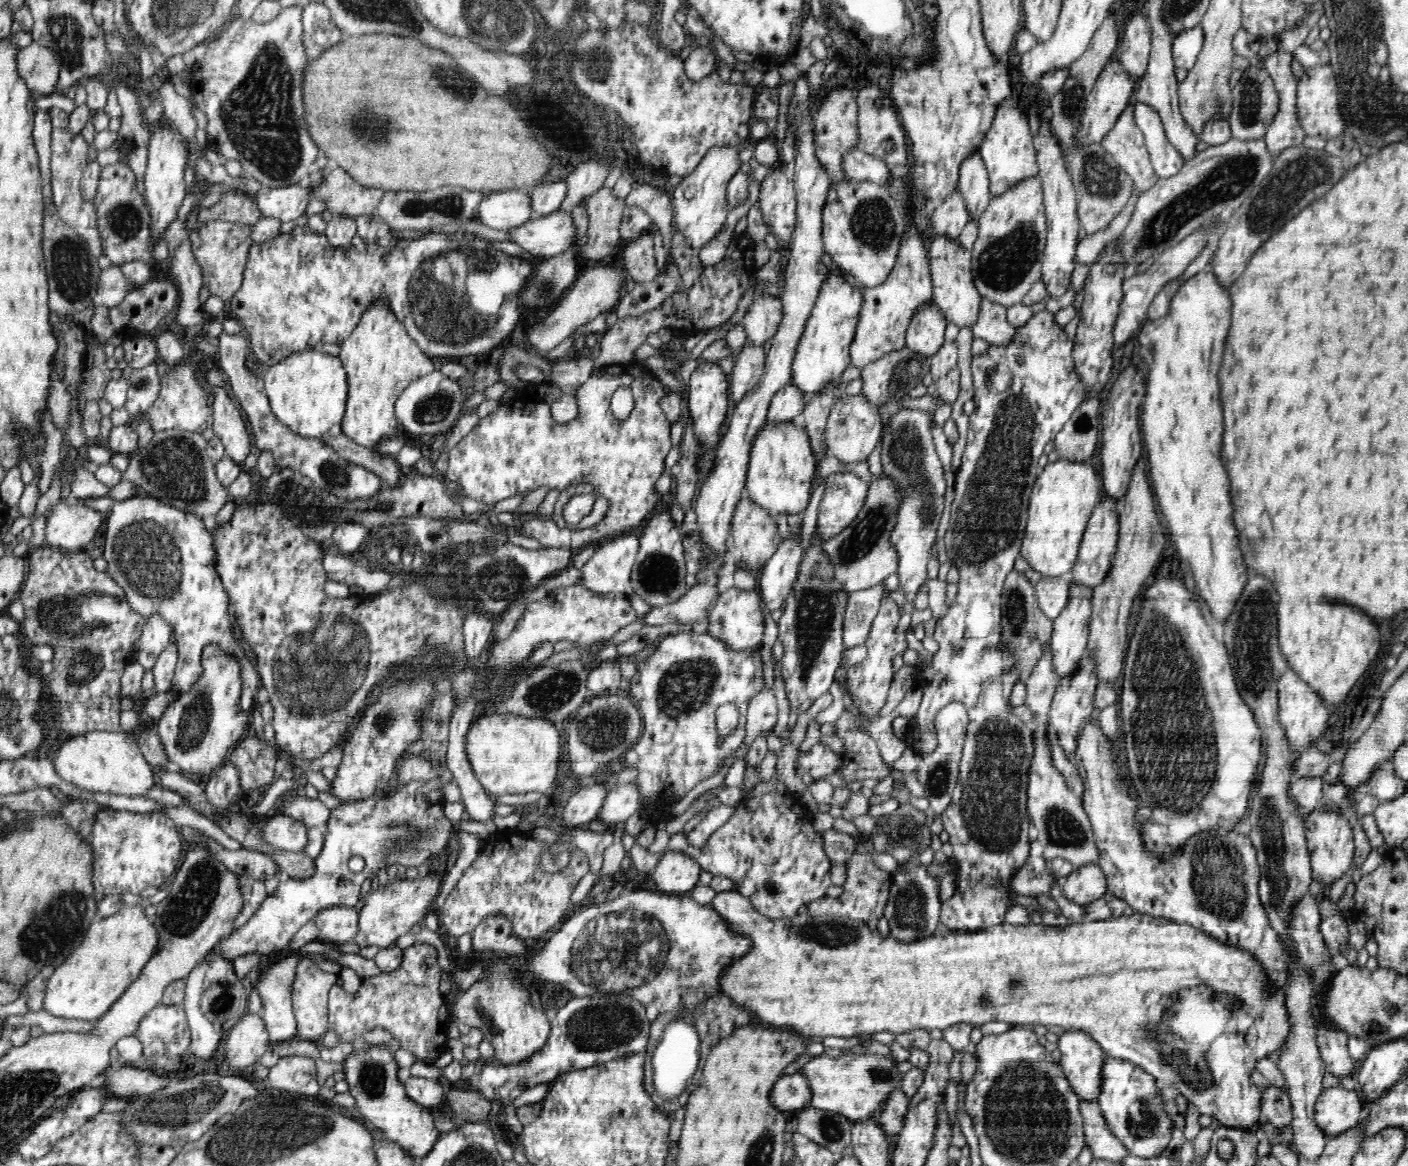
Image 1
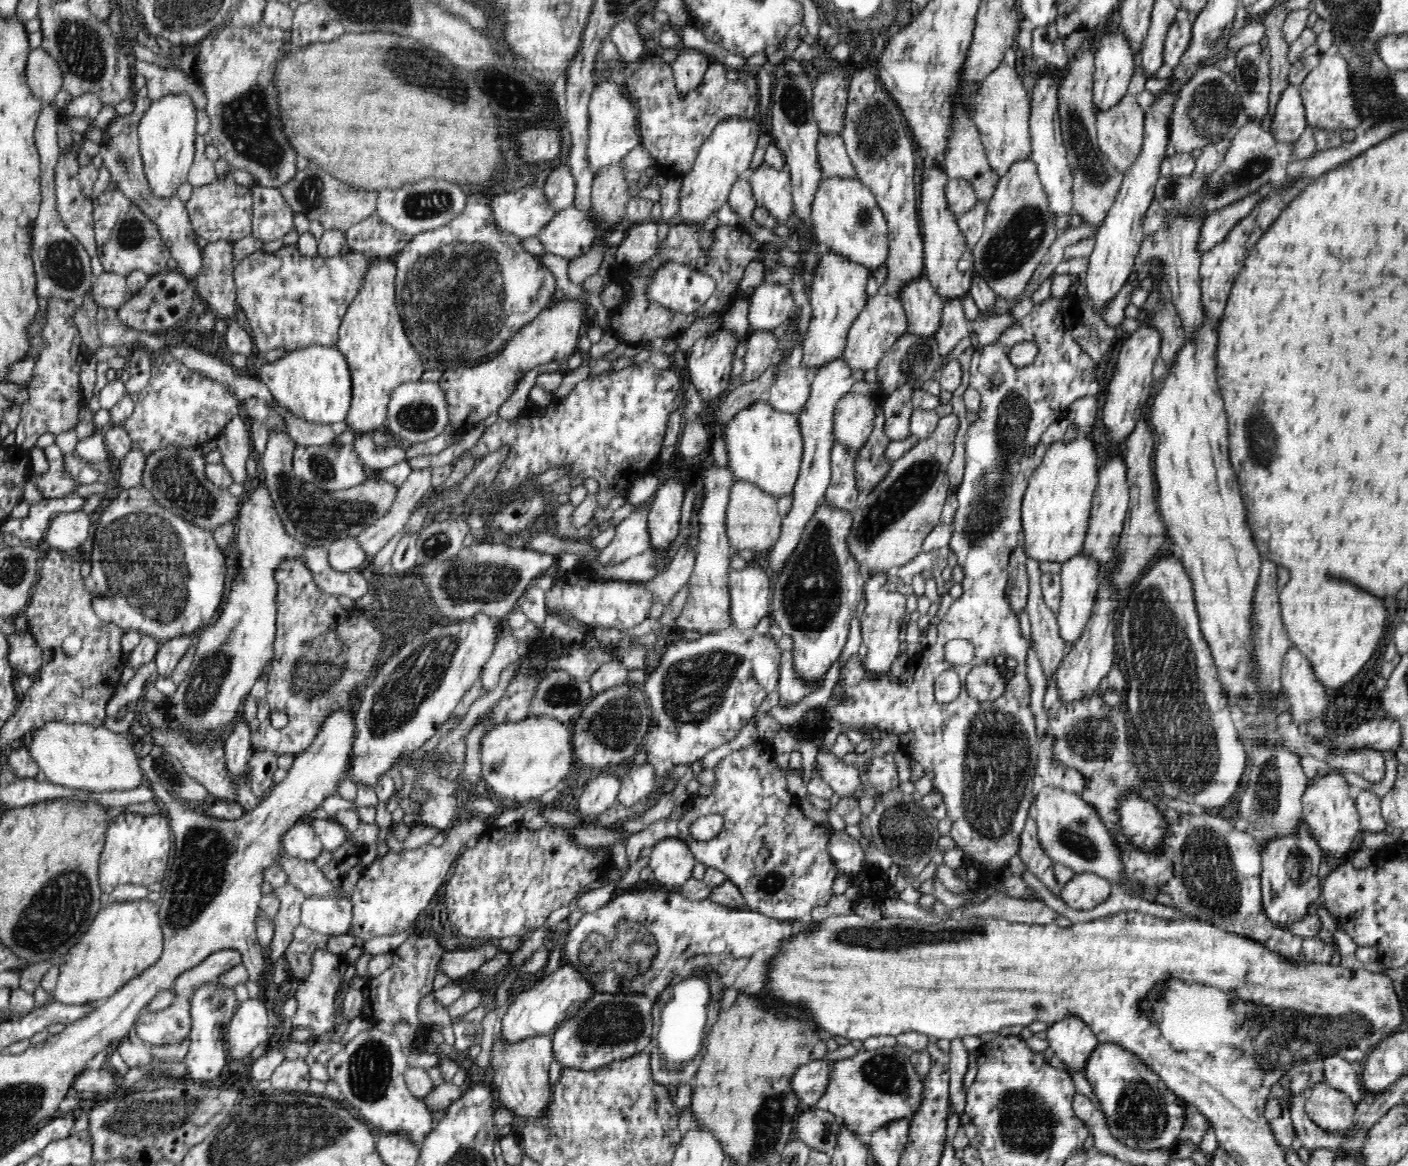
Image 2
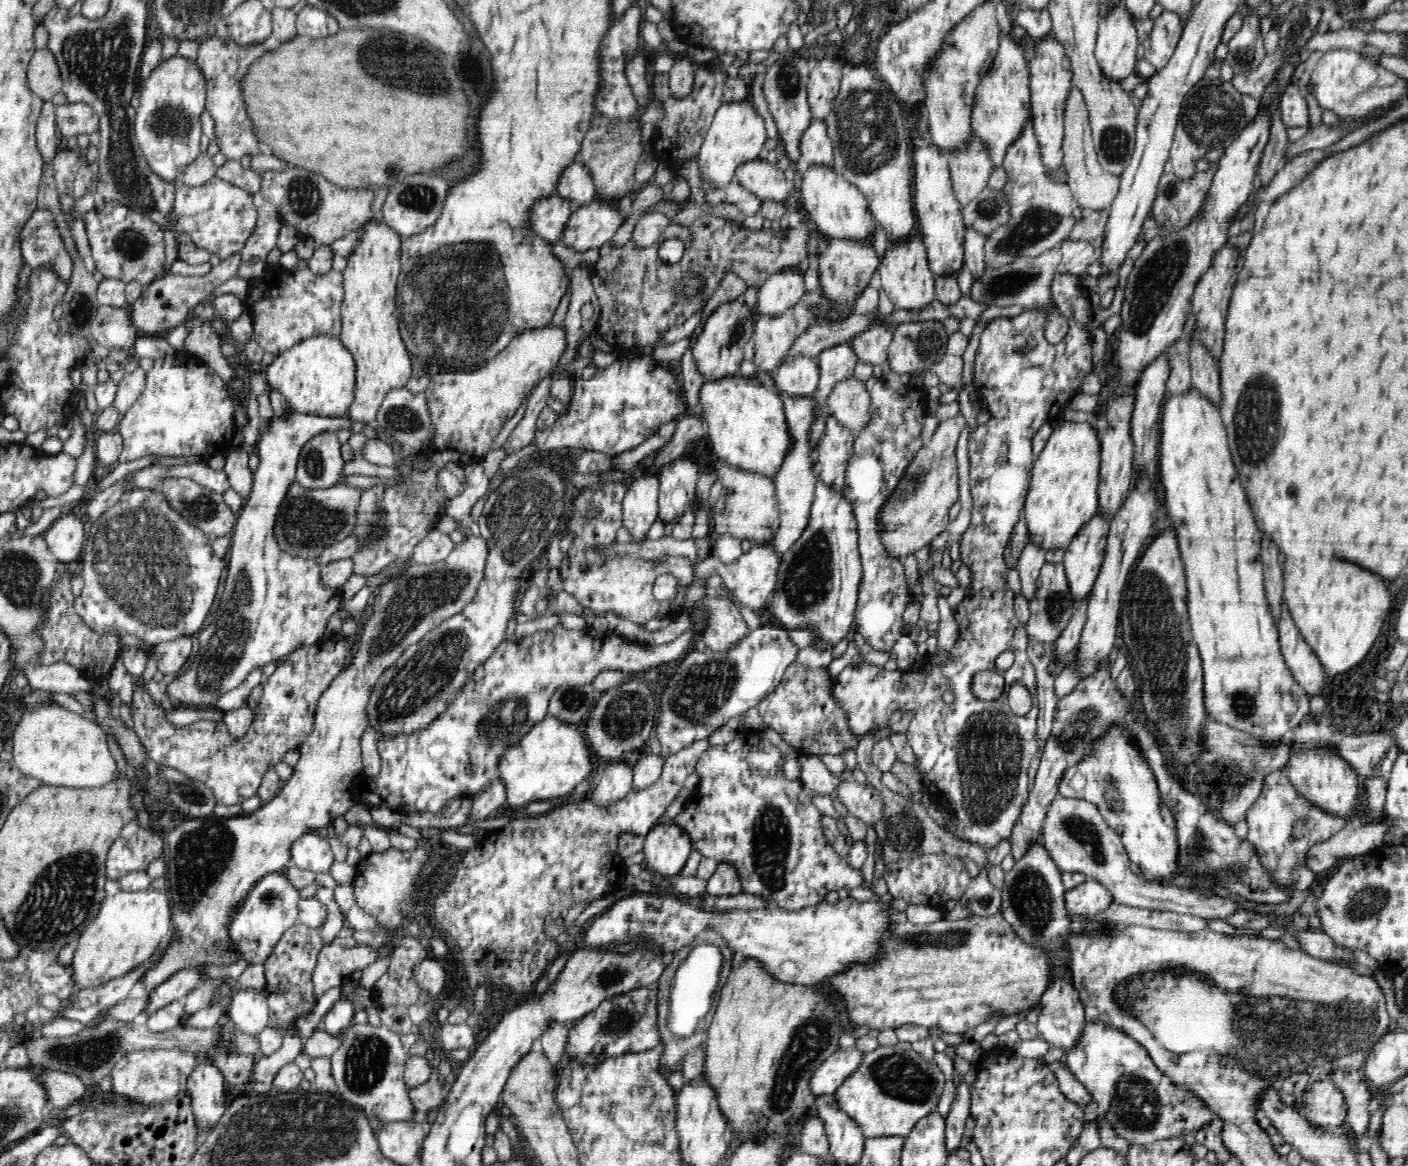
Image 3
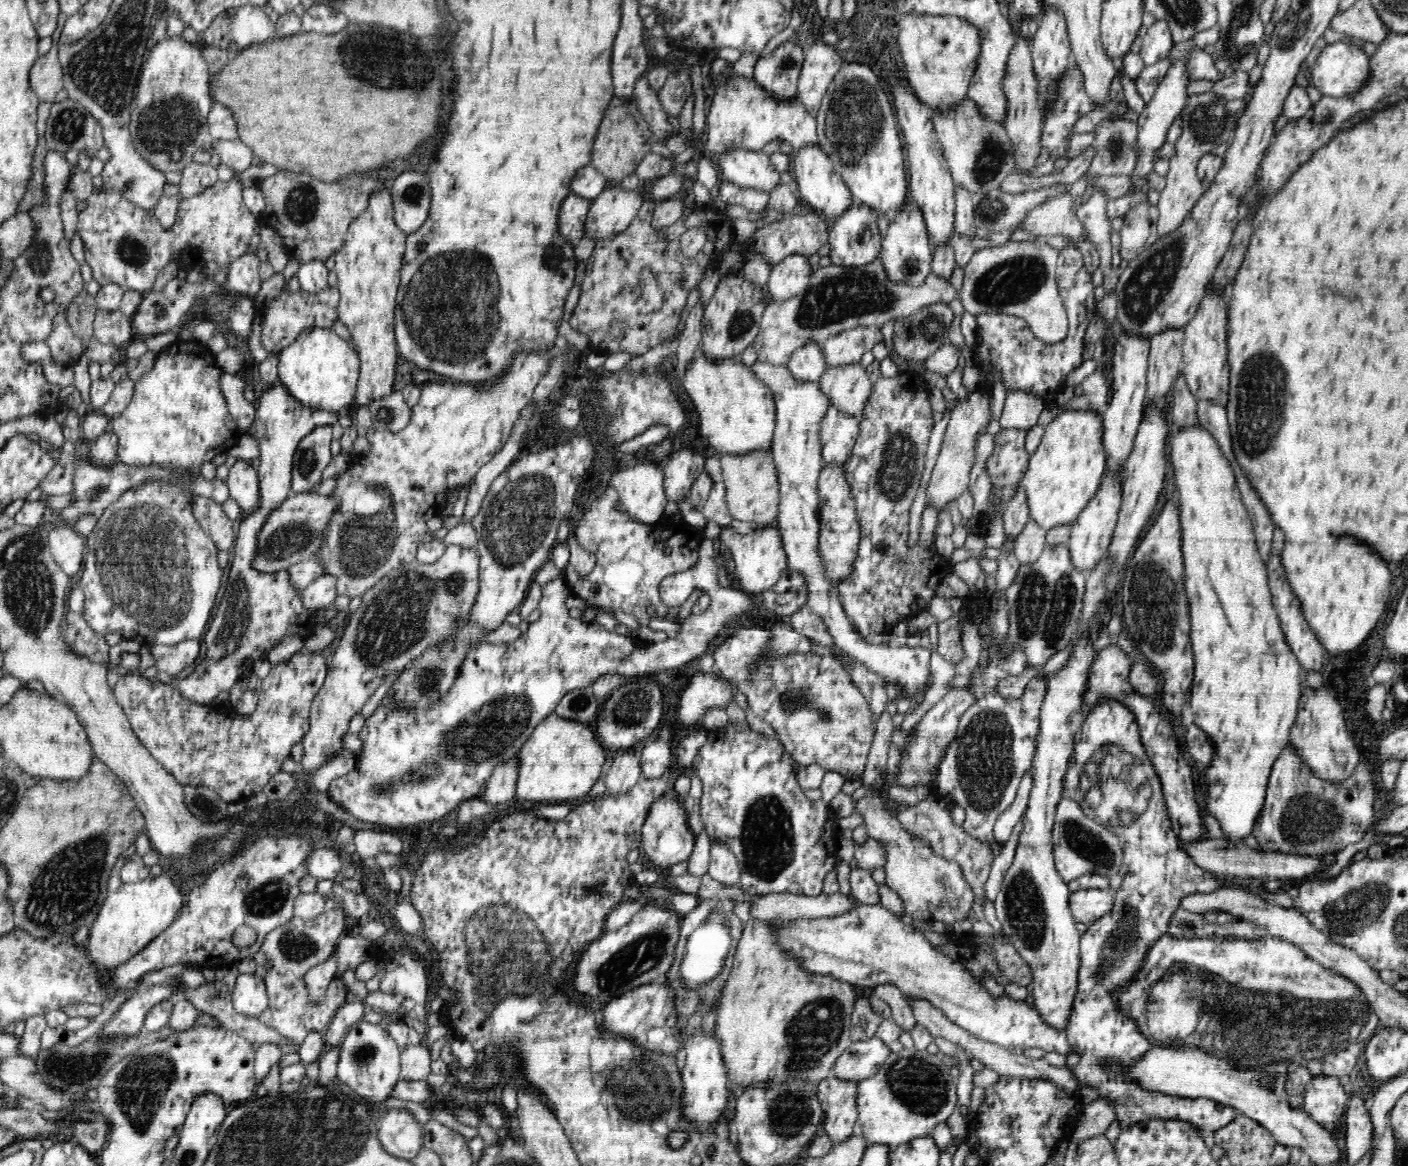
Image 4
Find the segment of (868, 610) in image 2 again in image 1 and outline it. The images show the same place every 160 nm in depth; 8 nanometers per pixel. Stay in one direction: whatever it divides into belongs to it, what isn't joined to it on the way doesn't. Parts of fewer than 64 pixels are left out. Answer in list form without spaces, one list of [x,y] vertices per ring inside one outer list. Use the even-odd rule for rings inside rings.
[[[888,594],[882,597],[878,614],[875,616],[866,638],[867,656],[862,662],[849,666],[846,672],[846,690],[866,719],[879,716],[880,710],[887,701],[888,689],[891,688],[892,678],[895,674],[894,670],[892,670],[892,659],[896,654],[903,654],[908,649],[905,635],[896,632],[901,613],[898,604],[888,597]]]

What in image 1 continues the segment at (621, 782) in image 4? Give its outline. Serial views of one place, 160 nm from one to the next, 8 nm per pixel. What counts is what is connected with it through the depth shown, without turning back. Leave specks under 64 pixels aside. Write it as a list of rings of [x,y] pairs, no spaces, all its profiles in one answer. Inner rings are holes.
[[[596,784],[592,788],[576,792],[570,800],[562,804],[563,810],[559,813],[559,821],[571,828],[586,828],[585,826],[600,814],[607,791],[608,788],[604,787],[604,784]]]

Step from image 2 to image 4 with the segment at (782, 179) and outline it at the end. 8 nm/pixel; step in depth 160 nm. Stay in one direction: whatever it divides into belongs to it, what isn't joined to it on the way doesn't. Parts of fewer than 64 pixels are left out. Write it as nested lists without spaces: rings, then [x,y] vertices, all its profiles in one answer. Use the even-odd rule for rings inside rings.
[[[736,149],[722,154],[716,167],[720,181],[730,181],[740,187],[758,189],[770,194],[780,184],[780,172],[762,151]]]

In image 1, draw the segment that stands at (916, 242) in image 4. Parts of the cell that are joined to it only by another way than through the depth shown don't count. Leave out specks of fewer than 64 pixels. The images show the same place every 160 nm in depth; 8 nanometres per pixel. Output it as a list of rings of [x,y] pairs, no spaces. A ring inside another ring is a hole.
[[[932,300],[930,306],[926,306],[924,310],[920,308],[914,314],[914,318],[907,328],[905,346],[924,357],[934,357],[945,343],[947,324],[944,313]]]

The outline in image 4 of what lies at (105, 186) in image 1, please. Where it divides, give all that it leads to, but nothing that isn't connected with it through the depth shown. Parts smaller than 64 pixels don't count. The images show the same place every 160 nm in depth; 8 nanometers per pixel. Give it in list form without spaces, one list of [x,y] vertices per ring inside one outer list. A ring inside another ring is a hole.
[[[236,178],[229,181],[218,180],[214,186],[192,198],[181,198],[175,222],[169,229],[162,228],[160,221],[154,217],[153,210],[140,209],[112,190],[102,188],[101,194],[100,189],[95,190],[88,198],[89,205],[79,213],[77,222],[77,232],[82,239],[85,258],[88,266],[91,266],[93,279],[101,286],[117,284],[125,290],[137,290],[145,294],[152,289],[156,276],[172,260],[177,260],[180,267],[190,272],[199,266],[212,266],[215,269],[224,264],[230,265],[242,254],[254,252],[261,241],[260,223],[258,216],[246,207],[243,189],[242,183]]]

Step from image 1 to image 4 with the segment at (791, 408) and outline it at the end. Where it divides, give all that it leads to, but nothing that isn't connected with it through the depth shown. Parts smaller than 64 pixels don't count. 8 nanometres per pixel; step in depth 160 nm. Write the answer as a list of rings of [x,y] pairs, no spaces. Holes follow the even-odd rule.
[[[814,341],[804,343],[804,346],[795,350],[786,365],[794,378],[806,382],[818,383],[827,369],[824,351]]]

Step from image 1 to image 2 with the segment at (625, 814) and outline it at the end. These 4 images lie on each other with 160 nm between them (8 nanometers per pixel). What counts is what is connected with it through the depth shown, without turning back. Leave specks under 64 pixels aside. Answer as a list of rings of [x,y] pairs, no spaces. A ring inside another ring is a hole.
[[[644,763],[634,765],[623,778],[620,778],[620,792],[616,801],[631,807],[649,794],[655,781],[652,768],[648,768]]]

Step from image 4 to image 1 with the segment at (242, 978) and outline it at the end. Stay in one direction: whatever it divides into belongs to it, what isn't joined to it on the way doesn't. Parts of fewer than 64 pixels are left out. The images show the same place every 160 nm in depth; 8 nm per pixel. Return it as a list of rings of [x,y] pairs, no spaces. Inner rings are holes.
[[[247,1011],[228,1032],[223,1047],[225,1059],[232,1068],[251,1074],[271,1043],[262,1015]]]

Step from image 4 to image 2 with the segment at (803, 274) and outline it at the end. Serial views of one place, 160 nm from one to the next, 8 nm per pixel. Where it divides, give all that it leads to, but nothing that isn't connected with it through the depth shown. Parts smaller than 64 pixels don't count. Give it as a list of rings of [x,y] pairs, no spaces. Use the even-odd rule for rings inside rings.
[[[763,282],[748,301],[748,322],[753,332],[772,331],[788,320],[795,307],[790,287],[784,283]]]

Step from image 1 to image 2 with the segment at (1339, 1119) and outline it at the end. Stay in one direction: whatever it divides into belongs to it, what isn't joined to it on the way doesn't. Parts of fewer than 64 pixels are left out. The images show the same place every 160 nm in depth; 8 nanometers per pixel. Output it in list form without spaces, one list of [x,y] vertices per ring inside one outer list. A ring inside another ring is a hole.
[[[1316,1083],[1302,1092],[1306,1114],[1320,1128],[1338,1133],[1353,1126],[1356,1104],[1341,1088],[1332,1088],[1328,1083]]]

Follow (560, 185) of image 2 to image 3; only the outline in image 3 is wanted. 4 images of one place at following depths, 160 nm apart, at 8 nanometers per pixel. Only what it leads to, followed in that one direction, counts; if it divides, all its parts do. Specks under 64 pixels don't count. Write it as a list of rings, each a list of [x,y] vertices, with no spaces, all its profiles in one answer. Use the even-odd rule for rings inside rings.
[[[574,162],[564,168],[564,172],[558,178],[555,192],[570,201],[570,209],[573,212],[597,198],[594,181],[589,176],[589,168],[580,162]]]

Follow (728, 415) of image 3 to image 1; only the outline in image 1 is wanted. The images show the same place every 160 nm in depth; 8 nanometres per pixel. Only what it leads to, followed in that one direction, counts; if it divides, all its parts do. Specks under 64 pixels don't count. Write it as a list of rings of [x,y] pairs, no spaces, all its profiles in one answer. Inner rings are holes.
[[[800,421],[767,423],[756,438],[748,464],[745,488],[753,504],[760,505],[765,512],[774,516],[803,514],[810,501],[816,475],[819,474],[818,461],[813,452],[810,437]]]

